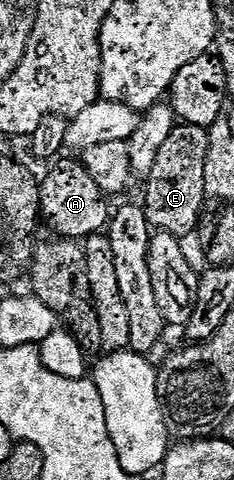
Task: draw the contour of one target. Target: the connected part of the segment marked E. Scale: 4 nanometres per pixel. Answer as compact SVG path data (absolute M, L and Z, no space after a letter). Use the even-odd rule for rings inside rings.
M182 122L176 123L165 146L157 150L157 162L147 184L147 220L155 232L168 232L180 237L196 231L199 218L205 211L203 202L208 199L205 190L205 160L209 150L208 129Z

